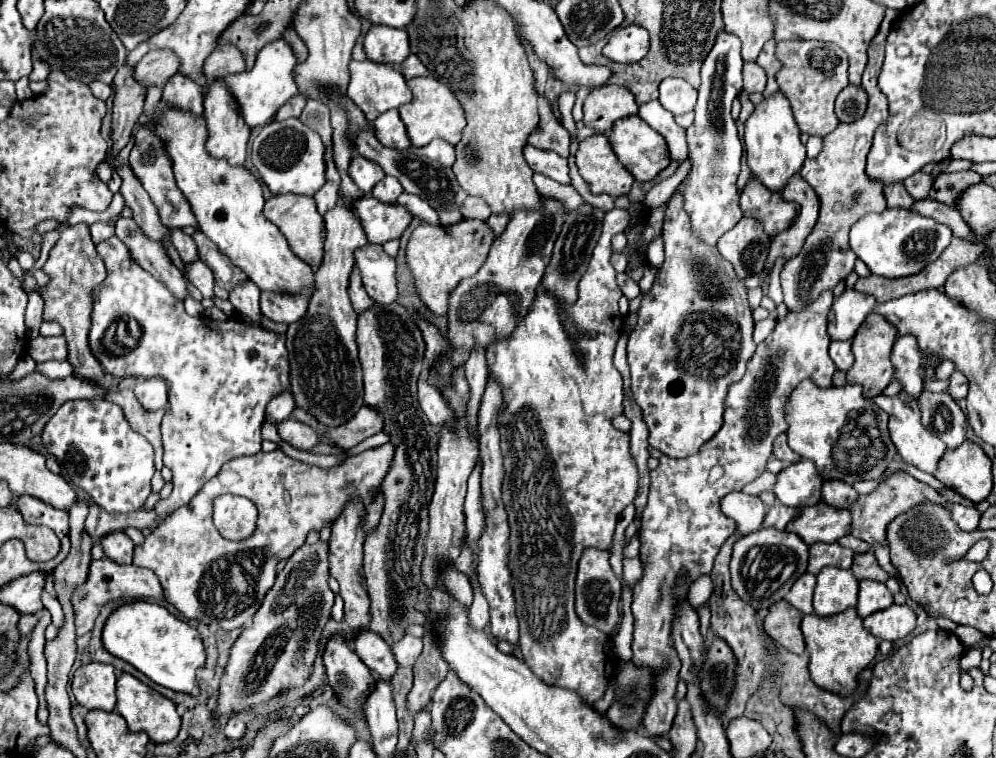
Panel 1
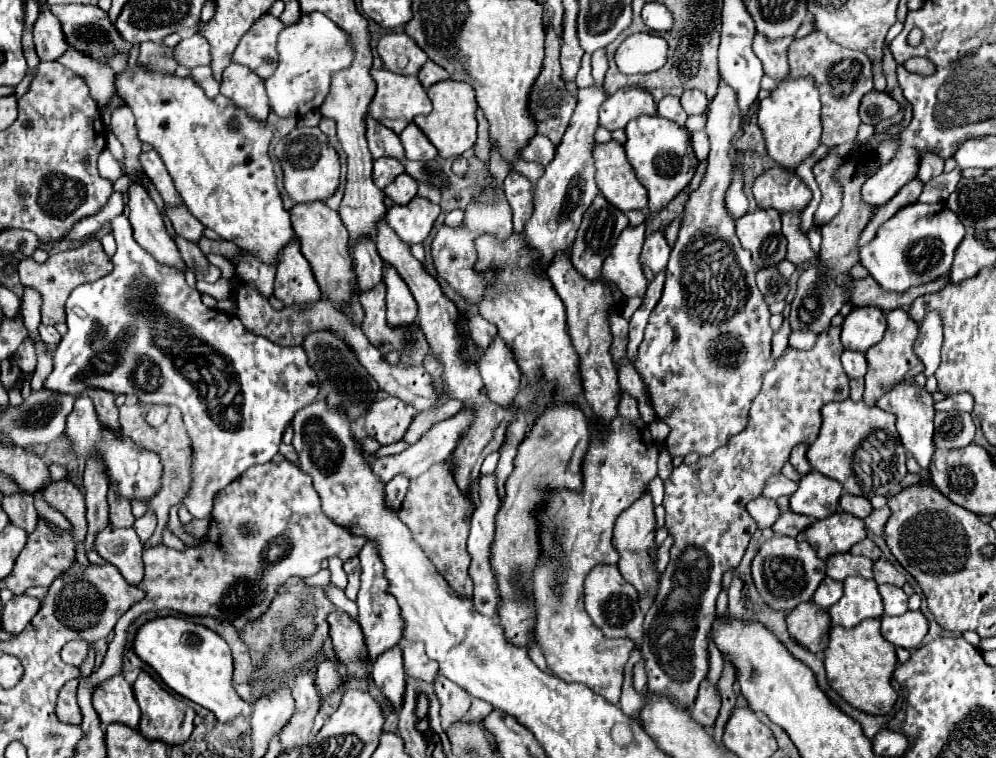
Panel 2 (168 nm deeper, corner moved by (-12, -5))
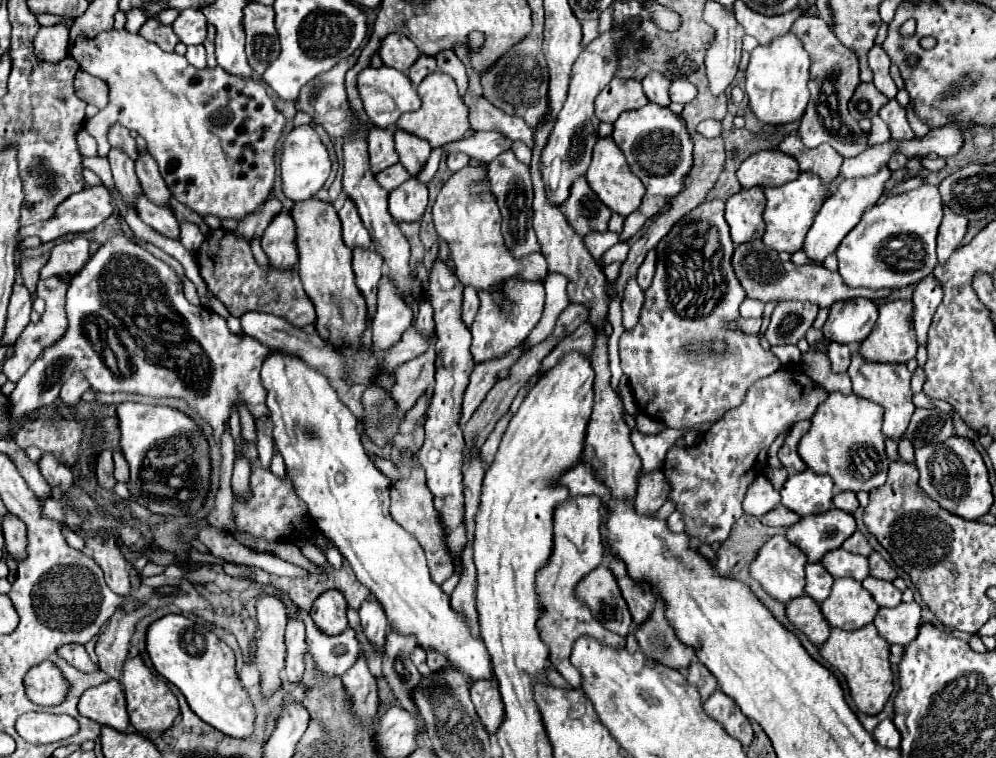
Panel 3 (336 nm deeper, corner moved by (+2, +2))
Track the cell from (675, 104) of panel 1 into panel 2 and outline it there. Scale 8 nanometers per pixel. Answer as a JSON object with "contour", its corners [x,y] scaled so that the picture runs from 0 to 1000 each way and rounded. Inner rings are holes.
{"contour":[[[690,119],[684,127],[684,140],[692,153],[706,150],[710,145],[710,137],[712,137],[712,132],[704,119]]]}

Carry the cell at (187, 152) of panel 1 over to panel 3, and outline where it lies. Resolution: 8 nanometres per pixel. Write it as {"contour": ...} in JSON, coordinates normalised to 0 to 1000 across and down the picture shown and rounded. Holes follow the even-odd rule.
{"contour":[[[107,38],[93,51],[77,49],[69,73],[79,88],[109,112],[109,136],[93,157],[87,157],[85,170],[99,189],[99,207],[109,202],[107,173],[111,165],[121,162],[138,173],[146,186],[150,202],[158,210],[162,234],[184,270],[204,284],[218,284],[230,289],[244,289],[248,278],[256,278],[268,265],[276,236],[276,197],[286,168],[286,154],[276,144],[274,131],[268,125],[266,112],[254,102],[234,102],[222,88],[194,91],[184,73],[162,67],[158,57],[144,51],[140,44],[123,38]]]}

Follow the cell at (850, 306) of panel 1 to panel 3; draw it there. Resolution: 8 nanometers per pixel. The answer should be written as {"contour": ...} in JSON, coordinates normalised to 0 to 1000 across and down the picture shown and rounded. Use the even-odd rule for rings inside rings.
{"contour":[[[872,394],[840,397],[832,408],[832,418],[826,429],[826,442],[832,450],[854,455],[864,453],[881,423],[881,402]]]}

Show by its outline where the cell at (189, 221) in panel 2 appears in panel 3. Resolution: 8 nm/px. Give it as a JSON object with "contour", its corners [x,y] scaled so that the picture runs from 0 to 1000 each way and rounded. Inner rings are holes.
{"contour":[[[138,181],[136,186],[138,186],[138,199],[140,199],[140,207],[136,210],[136,228],[140,234],[144,252],[158,270],[170,270],[172,255],[170,255],[170,249],[168,249],[168,244],[166,244],[166,239],[158,223],[158,212],[154,212],[150,199],[146,197],[144,181]]]}

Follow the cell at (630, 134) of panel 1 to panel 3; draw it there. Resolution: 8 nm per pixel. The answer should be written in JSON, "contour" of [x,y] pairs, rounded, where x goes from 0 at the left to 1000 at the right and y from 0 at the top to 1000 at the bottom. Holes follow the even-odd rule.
{"contour":[[[648,139],[640,146],[628,146],[623,154],[615,162],[615,186],[630,207],[630,215],[634,226],[646,239],[650,255],[644,265],[644,270],[628,286],[626,305],[621,310],[621,318],[632,318],[638,307],[646,302],[646,297],[658,286],[680,255],[688,247],[688,234],[696,218],[696,189],[690,175],[690,165],[684,152],[678,152],[670,141],[662,139]]]}

